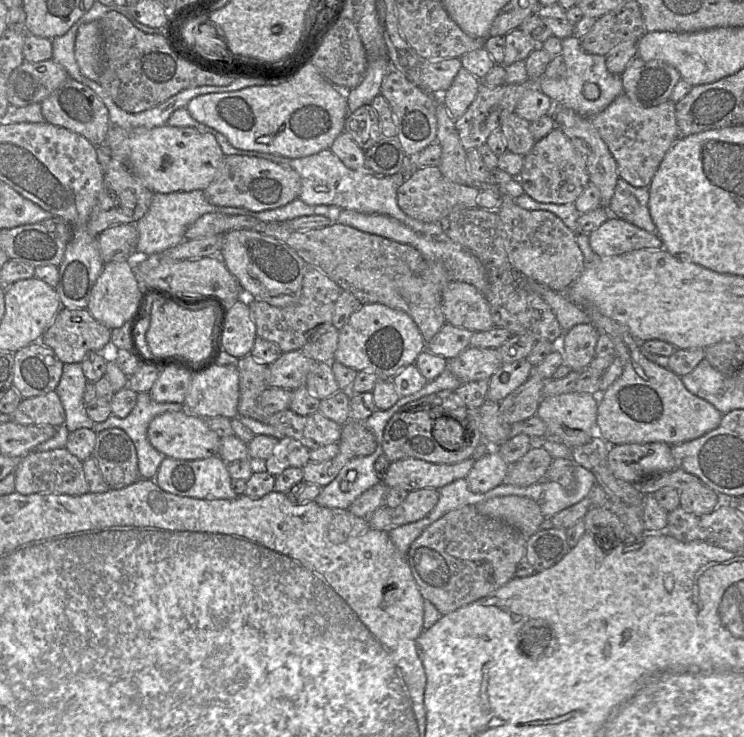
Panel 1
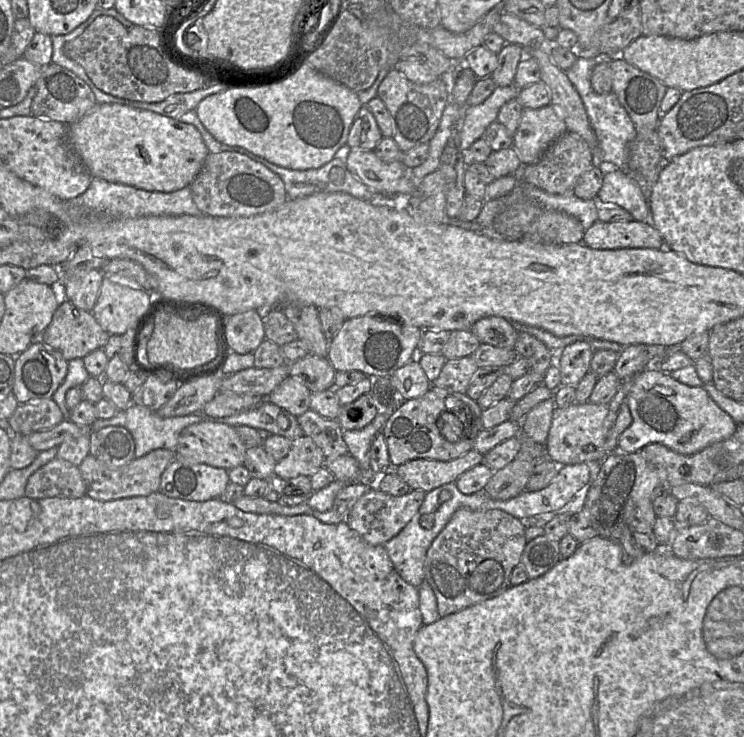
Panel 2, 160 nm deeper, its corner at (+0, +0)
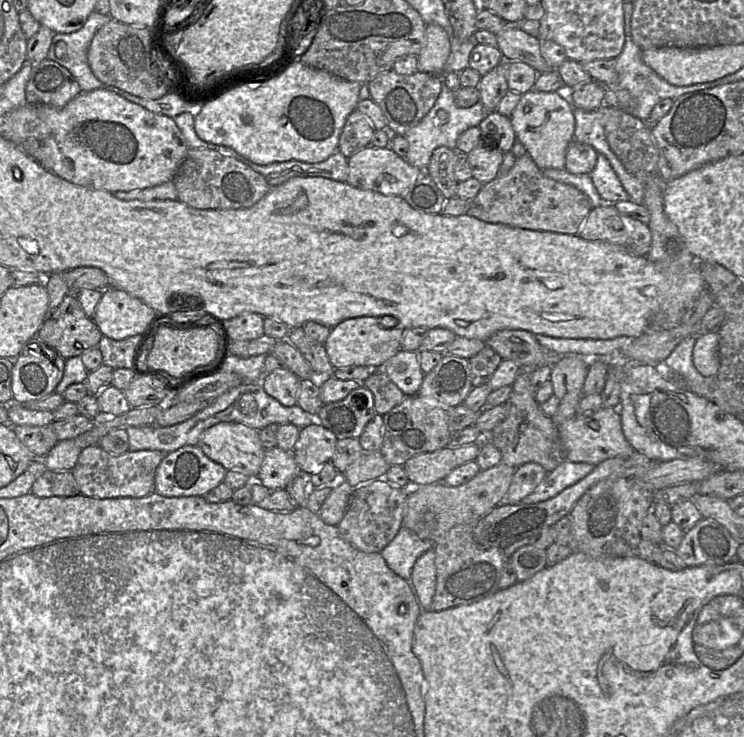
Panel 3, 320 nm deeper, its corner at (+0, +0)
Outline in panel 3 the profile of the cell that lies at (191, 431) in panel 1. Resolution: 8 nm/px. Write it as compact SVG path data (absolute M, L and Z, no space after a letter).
M220 422L205 430L198 447L227 471L233 470L256 479L265 449L258 431L237 422Z

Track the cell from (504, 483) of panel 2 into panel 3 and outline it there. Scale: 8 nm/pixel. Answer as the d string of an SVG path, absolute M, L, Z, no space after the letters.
M500 462L496 466L480 470L470 481L457 487L448 486L445 482L405 487L406 500L402 526L408 528L419 538L439 541L451 528L468 523L476 523L482 516L499 505L505 497L515 468Z

